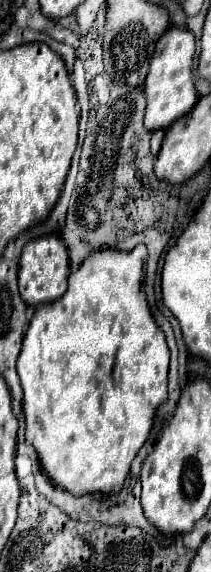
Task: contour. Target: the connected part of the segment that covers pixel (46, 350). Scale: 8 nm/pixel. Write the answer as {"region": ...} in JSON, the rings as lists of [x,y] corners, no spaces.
{"region":[[[137,245],[133,251],[123,253],[117,249],[99,249],[95,253],[91,253],[77,271],[73,271],[69,275],[69,287],[67,291],[53,303],[47,305],[39,305],[35,309],[35,315],[29,323],[29,329],[25,333],[23,339],[23,349],[17,361],[17,373],[21,379],[21,387],[23,387],[23,415],[25,415],[25,423],[27,423],[27,441],[35,447],[39,461],[43,465],[43,469],[47,471],[47,475],[63,489],[71,491],[73,495],[87,495],[93,491],[101,491],[101,493],[119,493],[119,489],[123,487],[123,481],[129,473],[131,461],[135,459],[137,451],[141,449],[141,445],[145,443],[151,425],[153,425],[153,415],[159,403],[163,403],[167,399],[167,369],[169,369],[169,349],[165,343],[165,335],[163,331],[155,325],[147,301],[145,301],[145,293],[141,291],[141,281],[143,281],[143,261],[147,257],[147,249],[143,245]]]}

